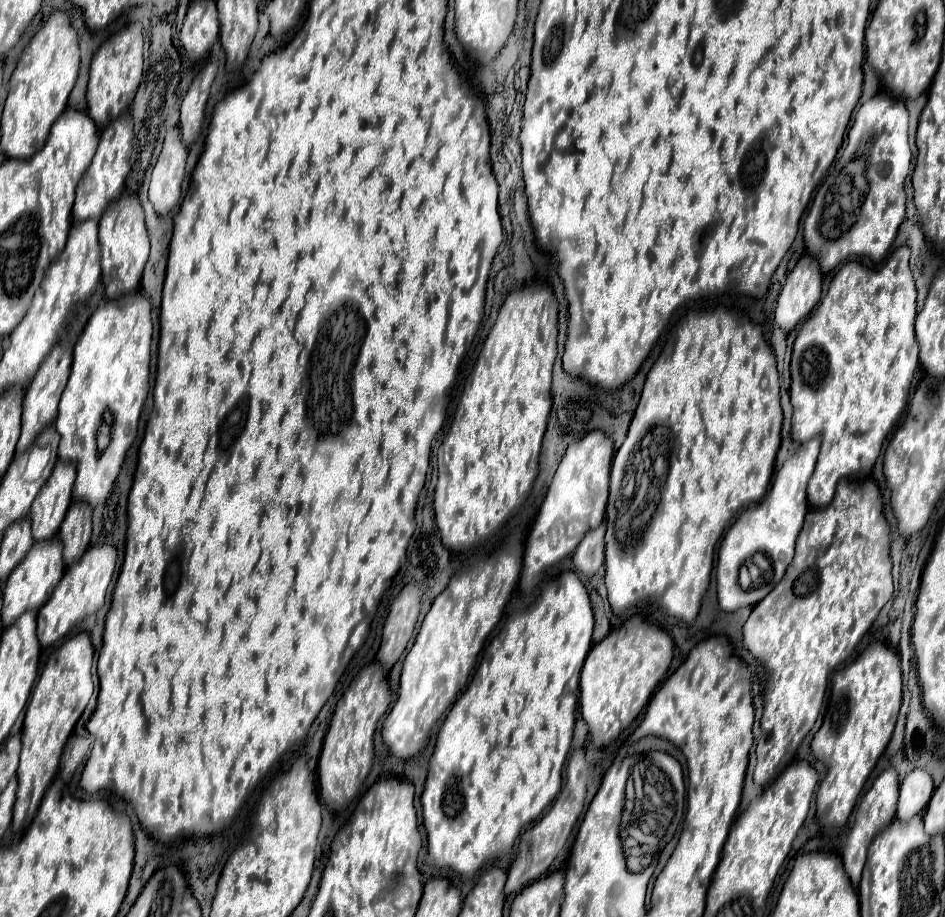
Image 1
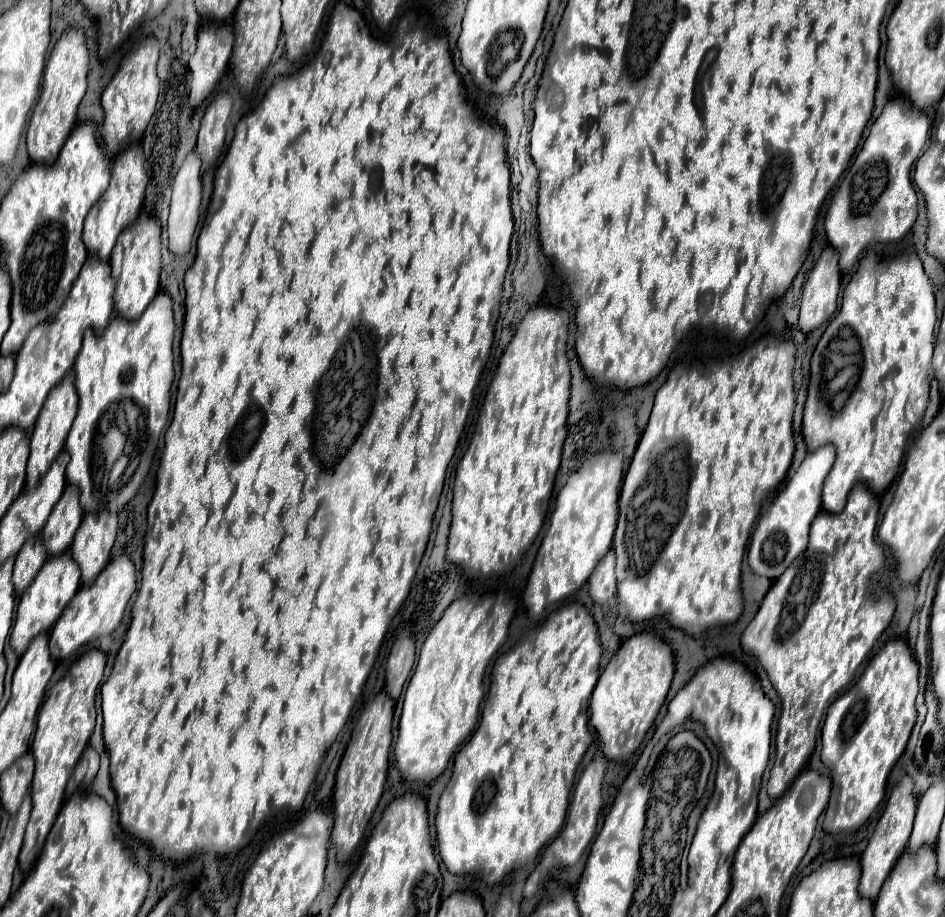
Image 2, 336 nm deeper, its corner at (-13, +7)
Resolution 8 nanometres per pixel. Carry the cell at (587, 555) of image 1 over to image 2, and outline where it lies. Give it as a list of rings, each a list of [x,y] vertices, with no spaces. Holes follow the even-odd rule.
[[[611,550],[589,578],[589,594],[595,604],[605,604],[615,594],[615,552]]]

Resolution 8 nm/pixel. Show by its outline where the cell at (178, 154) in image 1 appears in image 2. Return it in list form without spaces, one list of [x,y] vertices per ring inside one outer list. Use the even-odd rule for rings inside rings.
[[[191,152],[179,168],[173,182],[171,214],[169,214],[169,250],[177,256],[189,252],[199,222],[201,204],[201,160]]]

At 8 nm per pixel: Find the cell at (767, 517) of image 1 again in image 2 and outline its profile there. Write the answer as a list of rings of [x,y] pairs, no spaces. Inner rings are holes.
[[[825,444],[825,446],[817,448],[815,452],[809,452],[805,456],[803,464],[799,466],[799,470],[795,472],[795,476],[783,486],[783,490],[775,496],[775,500],[761,512],[761,518],[759,518],[759,522],[755,526],[753,536],[751,536],[749,554],[747,554],[747,562],[749,562],[751,570],[755,574],[767,576],[767,578],[775,580],[807,548],[807,542],[809,542],[809,526],[811,526],[813,518],[819,514],[819,510],[821,510],[821,488],[823,488],[823,480],[829,474],[833,462],[835,462],[835,446],[833,444]],[[777,532],[787,538],[787,554],[785,554],[783,562],[779,562],[777,566],[769,566],[763,560],[763,556],[761,556],[761,546],[763,546],[763,542],[771,534],[777,534]]]

